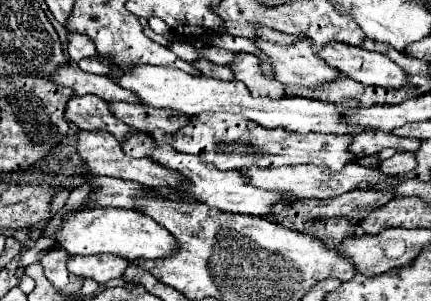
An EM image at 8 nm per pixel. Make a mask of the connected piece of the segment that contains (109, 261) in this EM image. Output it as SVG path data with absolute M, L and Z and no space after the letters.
M73 255L71 261L67 263L67 269L79 277L91 277L97 283L105 285L111 279L123 277L125 269L131 263L125 257L119 255Z

